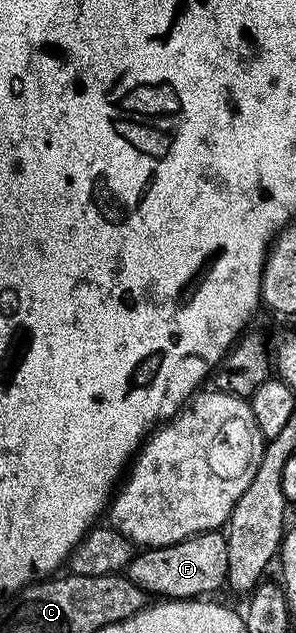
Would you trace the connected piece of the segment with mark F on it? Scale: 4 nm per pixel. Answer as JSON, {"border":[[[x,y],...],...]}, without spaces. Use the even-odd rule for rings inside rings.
{"border":[[[223,531],[199,532],[188,540],[183,540],[161,548],[146,548],[137,551],[128,563],[126,575],[134,586],[152,598],[164,600],[195,600],[208,598],[221,587],[225,587],[228,579],[228,538]]]}

